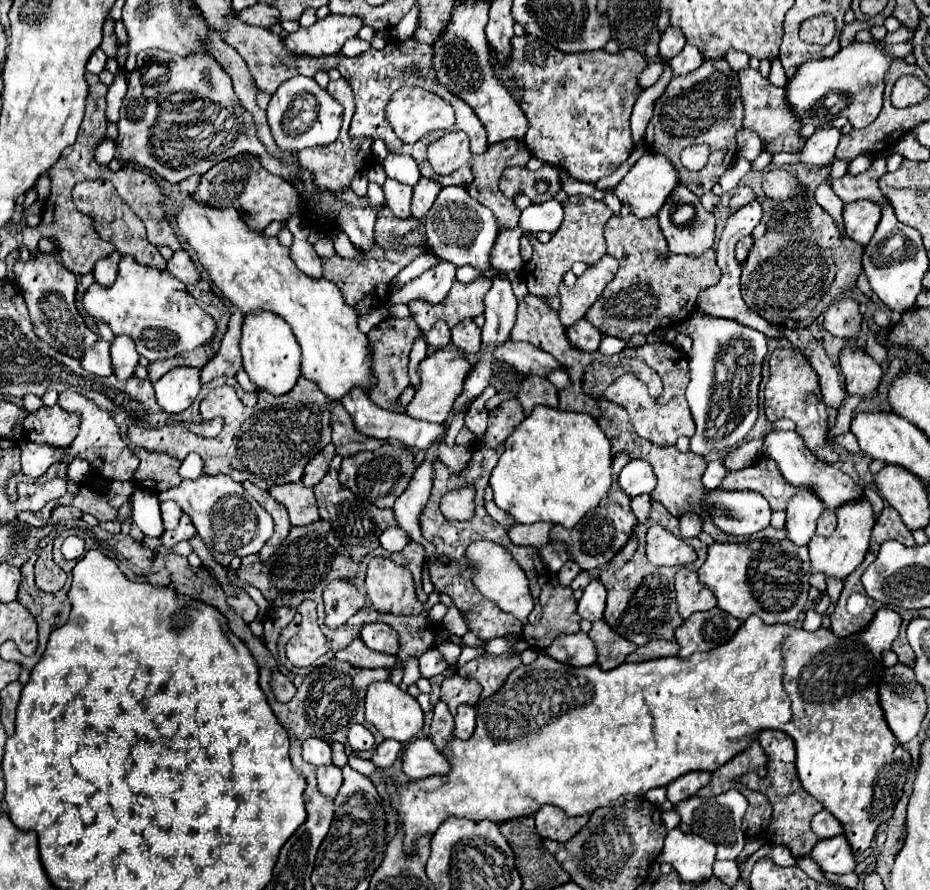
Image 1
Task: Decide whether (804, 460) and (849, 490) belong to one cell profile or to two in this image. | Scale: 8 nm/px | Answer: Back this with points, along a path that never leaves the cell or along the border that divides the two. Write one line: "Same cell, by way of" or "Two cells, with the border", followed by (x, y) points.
Same cell, by way of (847, 491)

